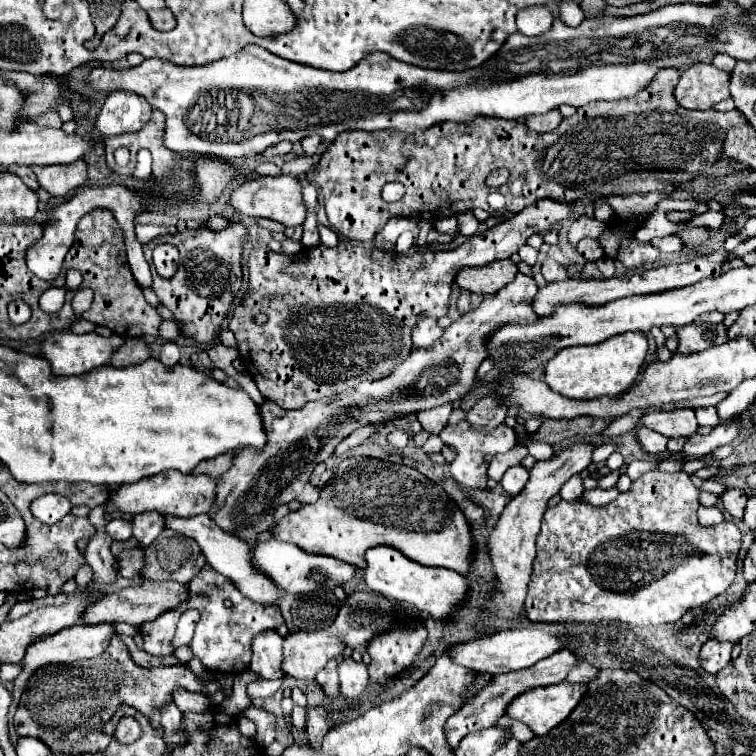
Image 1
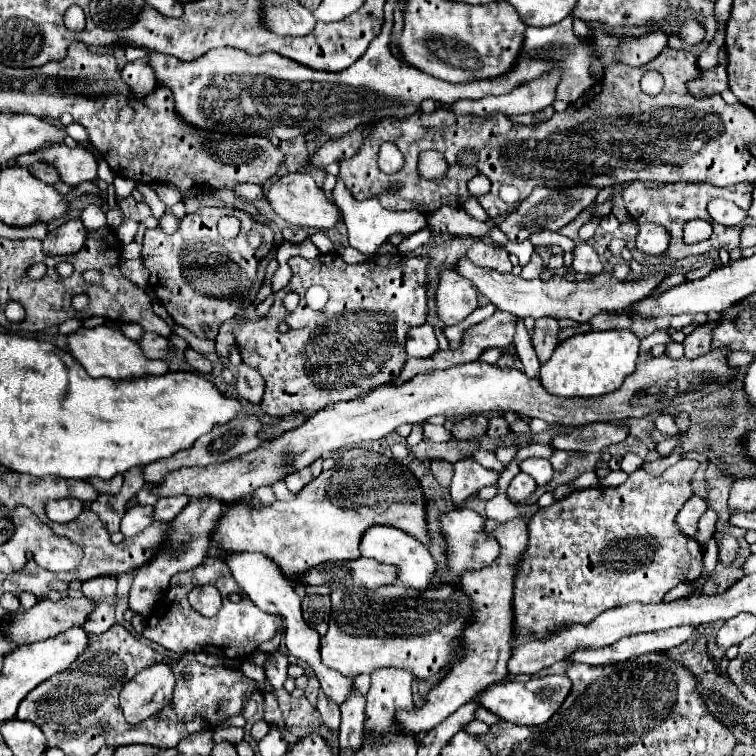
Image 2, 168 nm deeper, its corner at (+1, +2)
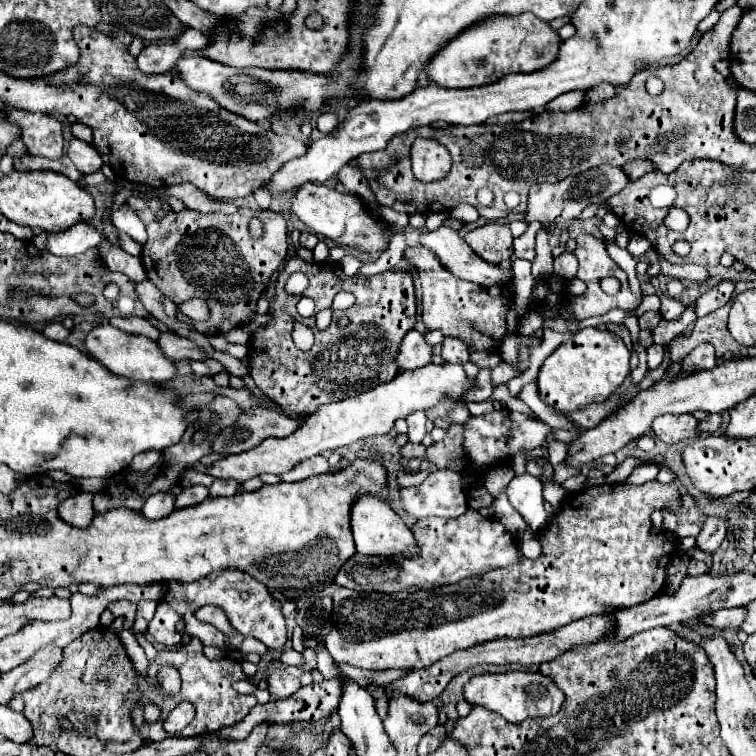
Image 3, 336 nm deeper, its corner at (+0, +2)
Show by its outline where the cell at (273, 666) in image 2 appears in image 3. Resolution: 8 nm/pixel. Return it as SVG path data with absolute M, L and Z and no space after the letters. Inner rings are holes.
M275 672L275 674L269 674L267 678L269 682L269 694L273 694L275 698L287 698L291 696L293 692L297 692L301 688L301 682L299 678L293 678L293 676L281 676L281 672Z

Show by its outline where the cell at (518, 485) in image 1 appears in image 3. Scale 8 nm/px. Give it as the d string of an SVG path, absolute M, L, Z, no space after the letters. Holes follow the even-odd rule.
M531 474L515 476L507 486L507 498L511 506L523 516L529 530L533 532L539 532L551 520L551 514L545 510L545 500L541 492L541 480Z

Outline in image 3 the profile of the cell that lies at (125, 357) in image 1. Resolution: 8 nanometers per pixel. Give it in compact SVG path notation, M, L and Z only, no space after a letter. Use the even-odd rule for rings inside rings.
M163 332L161 338L157 340L157 344L161 346L161 350L175 362L179 360L207 360L205 352L201 352L201 348L197 348L197 344L189 338L181 338L175 332Z

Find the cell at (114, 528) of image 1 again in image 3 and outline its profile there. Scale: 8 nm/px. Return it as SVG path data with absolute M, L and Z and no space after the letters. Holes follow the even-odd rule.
M157 492L147 498L141 514L147 516L149 520L159 520L169 516L173 510L175 510L175 496L171 492Z

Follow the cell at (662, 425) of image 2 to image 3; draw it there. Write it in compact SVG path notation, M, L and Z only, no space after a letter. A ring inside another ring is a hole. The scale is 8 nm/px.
M679 414L679 416L659 416L653 422L653 432L657 438L661 438L667 444L677 444L681 440L697 438L699 432L699 420L693 414Z

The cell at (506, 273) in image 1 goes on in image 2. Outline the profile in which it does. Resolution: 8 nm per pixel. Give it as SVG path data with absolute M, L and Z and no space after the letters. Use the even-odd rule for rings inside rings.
M476 240L468 252L466 258L482 268L492 268L496 272L512 272L512 262L508 258L508 252L500 246L488 246L480 240Z

